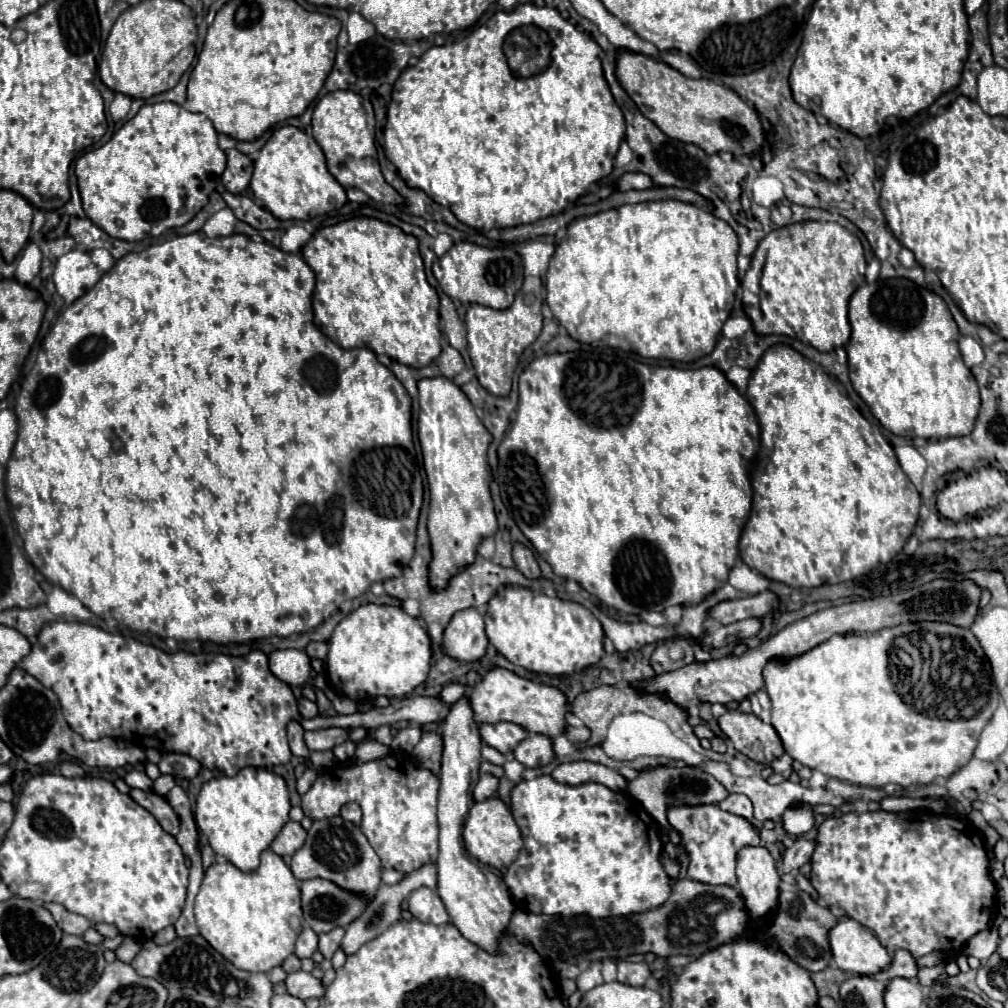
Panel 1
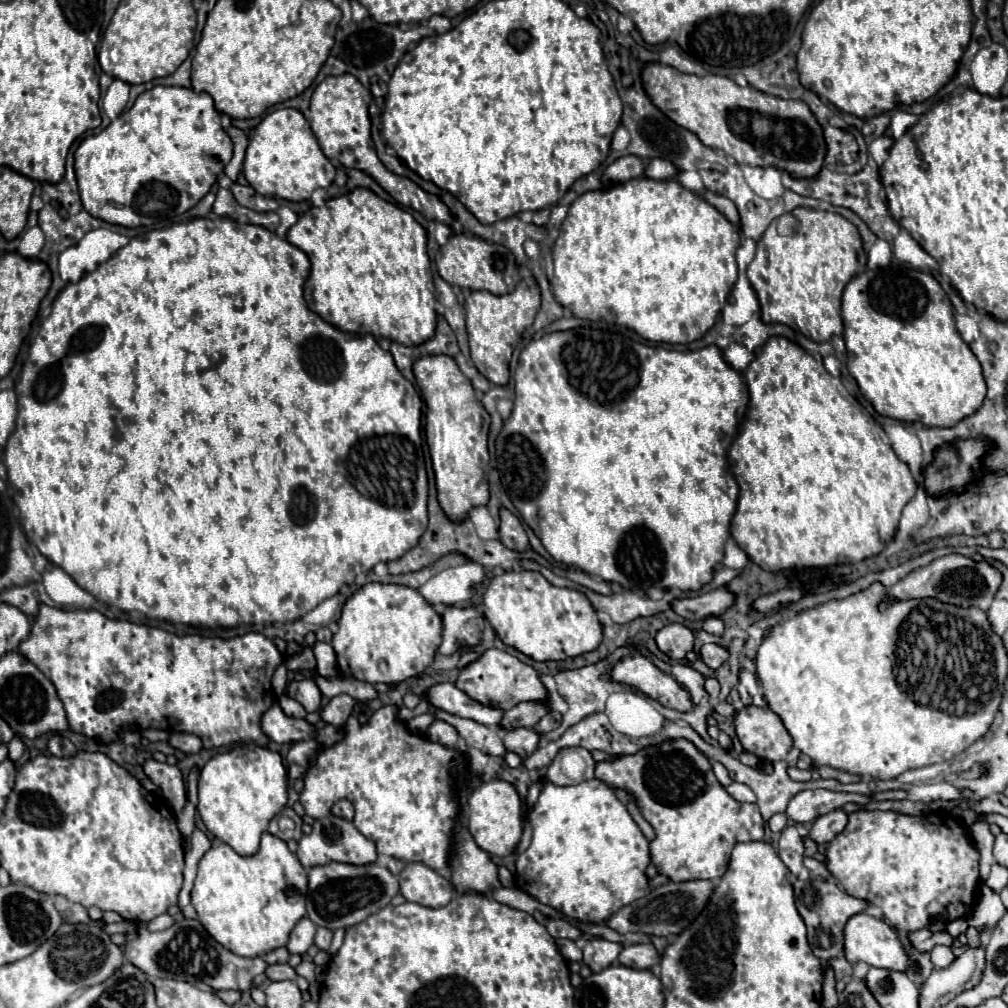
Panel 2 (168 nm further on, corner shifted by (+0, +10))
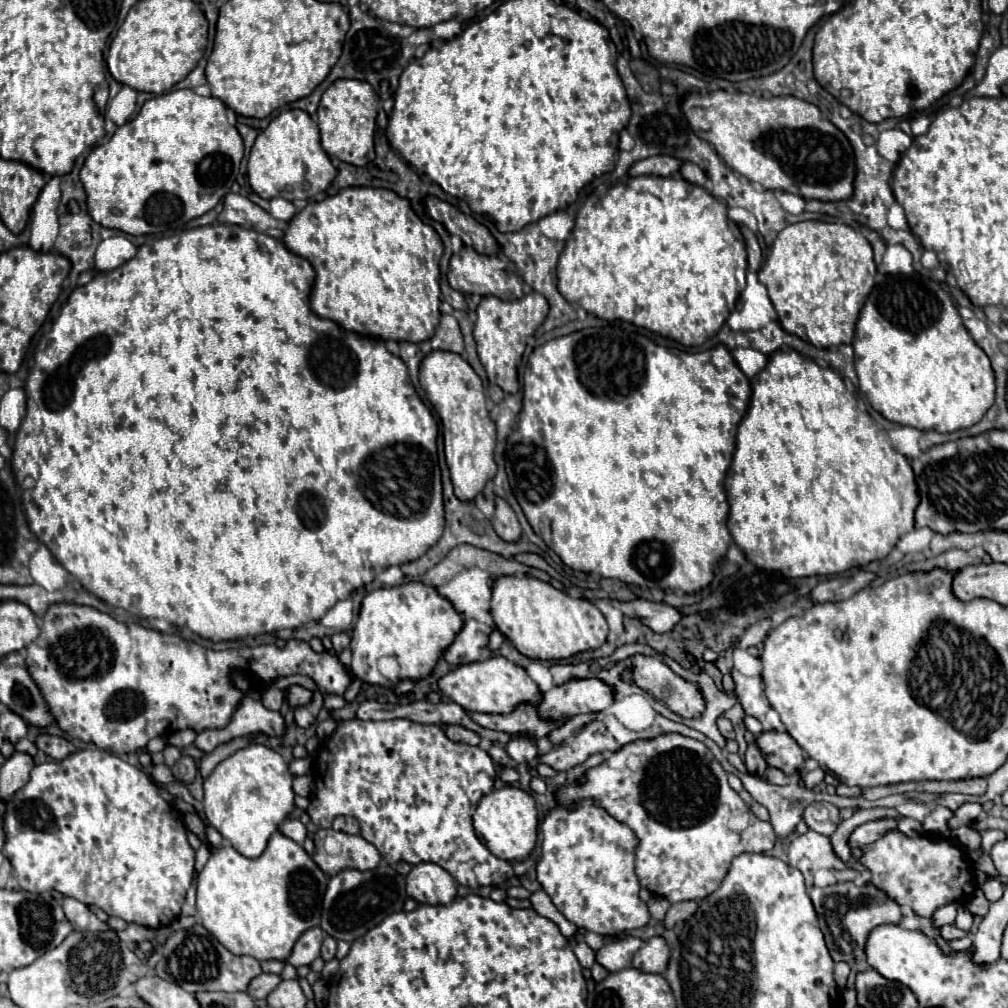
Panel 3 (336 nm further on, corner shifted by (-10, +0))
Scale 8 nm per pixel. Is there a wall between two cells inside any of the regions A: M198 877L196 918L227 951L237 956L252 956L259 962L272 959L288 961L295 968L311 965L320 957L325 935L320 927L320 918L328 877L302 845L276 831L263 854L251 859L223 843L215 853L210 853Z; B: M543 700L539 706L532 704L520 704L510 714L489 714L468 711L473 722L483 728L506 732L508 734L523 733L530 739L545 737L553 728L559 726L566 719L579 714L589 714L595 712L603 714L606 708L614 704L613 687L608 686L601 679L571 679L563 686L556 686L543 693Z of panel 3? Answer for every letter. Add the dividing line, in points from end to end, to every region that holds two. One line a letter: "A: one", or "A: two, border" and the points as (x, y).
A: two, border (319, 925), (317, 924), (307, 929), (294, 942), (288, 960)
B: two, border (538, 706), (536, 712), (540, 718), (549, 721), (562, 721)

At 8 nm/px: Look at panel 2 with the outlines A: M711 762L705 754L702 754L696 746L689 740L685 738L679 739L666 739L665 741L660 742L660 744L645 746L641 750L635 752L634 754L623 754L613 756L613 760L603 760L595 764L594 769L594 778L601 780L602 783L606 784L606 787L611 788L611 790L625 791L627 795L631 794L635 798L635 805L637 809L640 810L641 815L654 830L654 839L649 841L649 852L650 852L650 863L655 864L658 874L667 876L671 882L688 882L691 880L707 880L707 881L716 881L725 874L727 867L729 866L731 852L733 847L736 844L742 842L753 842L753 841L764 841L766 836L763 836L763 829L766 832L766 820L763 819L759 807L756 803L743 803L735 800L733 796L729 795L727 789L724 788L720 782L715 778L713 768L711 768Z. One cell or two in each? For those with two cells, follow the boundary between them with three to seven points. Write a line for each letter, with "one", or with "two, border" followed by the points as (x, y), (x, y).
A: one

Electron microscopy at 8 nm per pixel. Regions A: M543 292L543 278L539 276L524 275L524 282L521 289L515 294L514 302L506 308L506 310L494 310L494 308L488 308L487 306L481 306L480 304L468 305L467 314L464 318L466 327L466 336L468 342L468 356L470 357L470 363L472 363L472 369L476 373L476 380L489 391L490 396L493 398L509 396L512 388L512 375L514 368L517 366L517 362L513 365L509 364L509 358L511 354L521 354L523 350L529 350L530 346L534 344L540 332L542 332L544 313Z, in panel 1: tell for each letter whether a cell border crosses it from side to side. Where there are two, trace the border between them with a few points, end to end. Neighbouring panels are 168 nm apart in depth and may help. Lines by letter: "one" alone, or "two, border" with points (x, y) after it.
A: one

